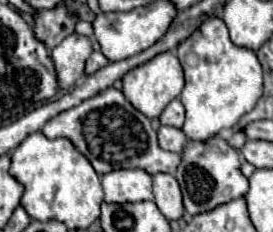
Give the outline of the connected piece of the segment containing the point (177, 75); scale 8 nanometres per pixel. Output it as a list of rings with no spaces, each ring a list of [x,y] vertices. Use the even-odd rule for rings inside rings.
[[[165,51],[165,53],[159,53],[155,55],[153,59],[149,59],[147,63],[143,65],[137,65],[135,69],[131,69],[129,73],[123,75],[123,95],[125,99],[135,107],[139,109],[145,117],[153,119],[153,117],[159,117],[161,111],[165,109],[165,105],[169,101],[173,101],[175,97],[181,95],[183,87],[185,87],[185,75],[183,75],[183,67],[177,59],[175,53],[171,51]]]

